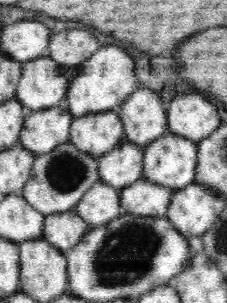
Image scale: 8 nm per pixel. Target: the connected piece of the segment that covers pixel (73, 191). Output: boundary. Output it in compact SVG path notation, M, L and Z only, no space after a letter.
M70 141L59 144L48 154L38 154L32 167L32 178L24 185L22 196L34 209L45 215L74 210L80 198L100 182L98 162L90 154L75 148Z

